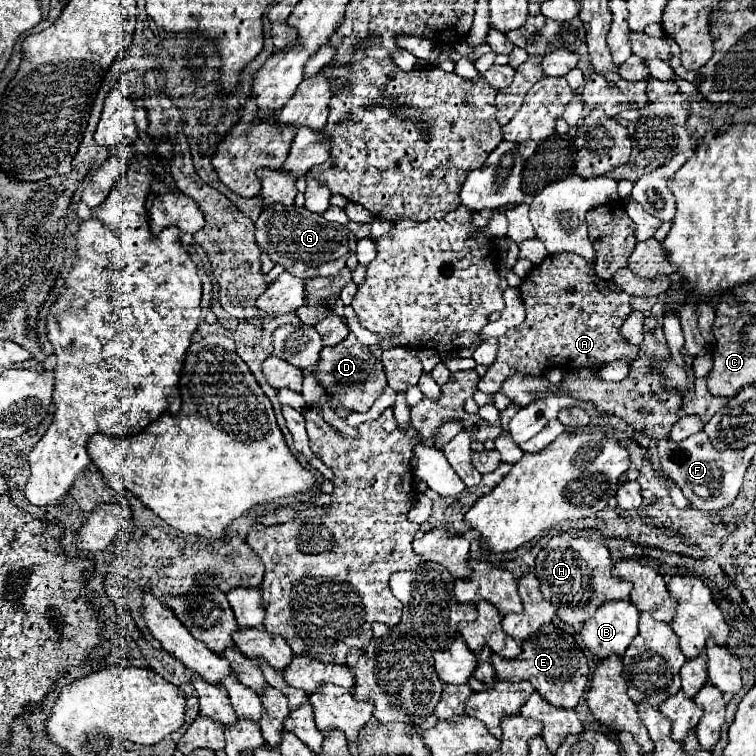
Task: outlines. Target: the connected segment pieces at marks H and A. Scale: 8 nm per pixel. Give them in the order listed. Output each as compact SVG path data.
M568 533L556 535L548 541L548 545L538 553L536 557L536 577L540 581L542 595L556 605L556 615L572 625L576 631L582 629L582 625L594 615L594 611L608 603L618 599L630 597L630 583L622 579L614 579L612 575L612 559L602 541L572 537Z
M558 253L548 255L538 267L528 273L528 277L520 285L526 319L522 325L510 329L504 337L498 337L498 357L480 379L480 391L490 395L498 393L502 379L512 373L538 377L552 367L566 371L598 371L606 363L618 359L632 363L638 357L640 349L636 345L630 345L620 335L620 327L632 311L630 295L622 291L602 291L602 287L592 281L592 269L594 263L576 253Z

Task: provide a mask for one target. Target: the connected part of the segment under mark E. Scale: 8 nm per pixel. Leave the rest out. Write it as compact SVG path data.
M552 623L542 627L534 637L530 637L526 643L522 643L522 655L518 659L502 659L498 655L492 655L492 665L496 669L496 675L510 683L530 681L534 689L552 705L562 709L574 709L580 701L580 697L586 691L588 685L588 659L584 651L574 647L574 639L568 633L560 633Z

